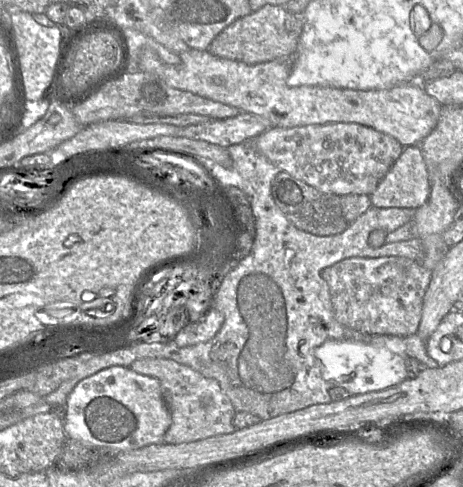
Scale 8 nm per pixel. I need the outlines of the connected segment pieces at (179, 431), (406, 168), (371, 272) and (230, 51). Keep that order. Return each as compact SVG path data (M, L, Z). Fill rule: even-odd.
M165 358L139 359L132 362L129 368L160 382L162 398L171 415L171 424L163 437L164 443L193 442L235 431L233 417L236 411L216 380L203 376L187 365Z
M419 145L404 147L401 155L391 166L370 195L372 206L378 208L411 208L424 205L430 196L430 181L424 157Z
M401 257L344 259L322 272L328 284L335 319L368 336L410 336L417 333L423 298L431 271L419 262Z
M265 5L227 26L214 38L208 51L215 56L241 61L246 64L264 63L275 59L289 59L295 55L301 33L302 22L295 18L295 14L291 14L284 6Z

